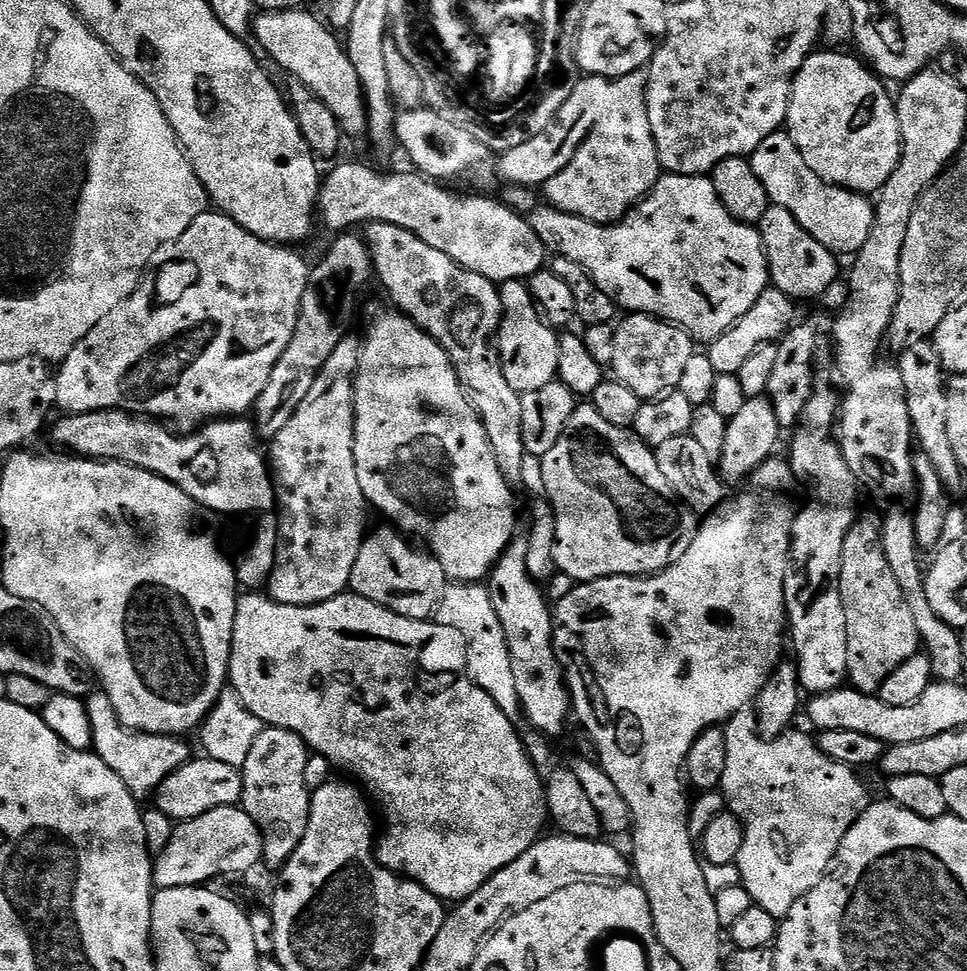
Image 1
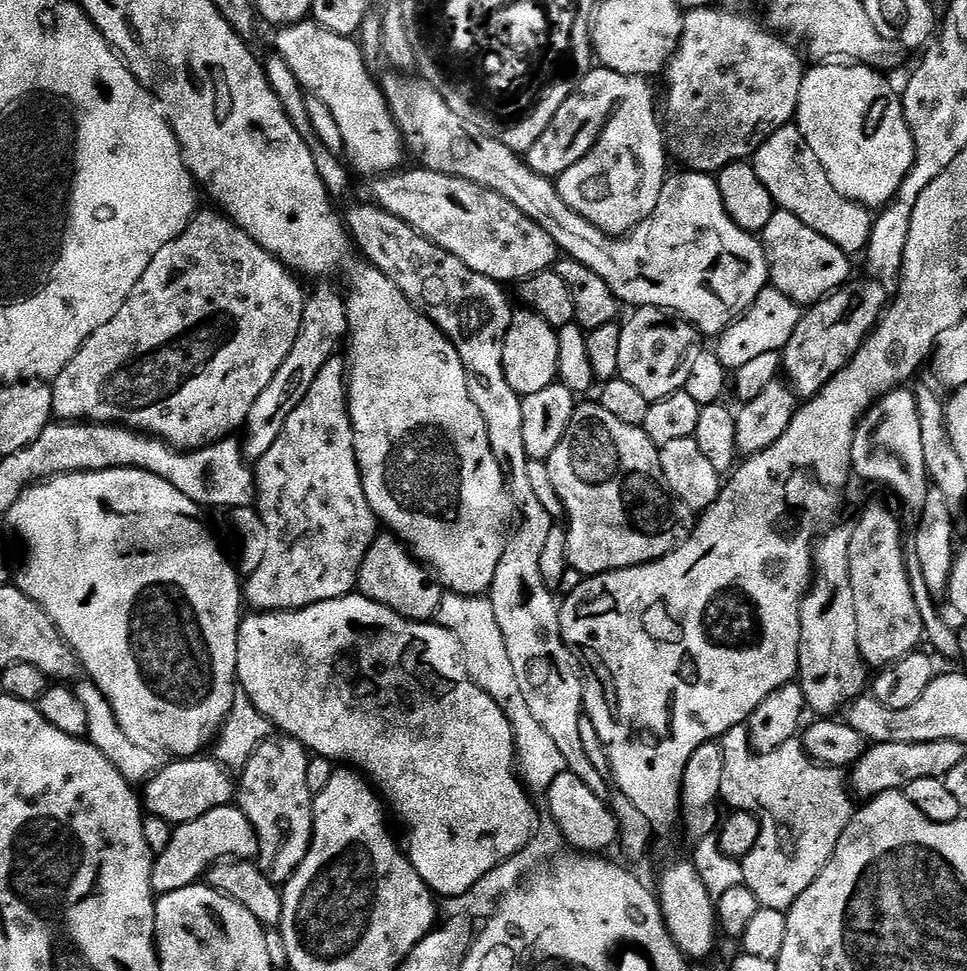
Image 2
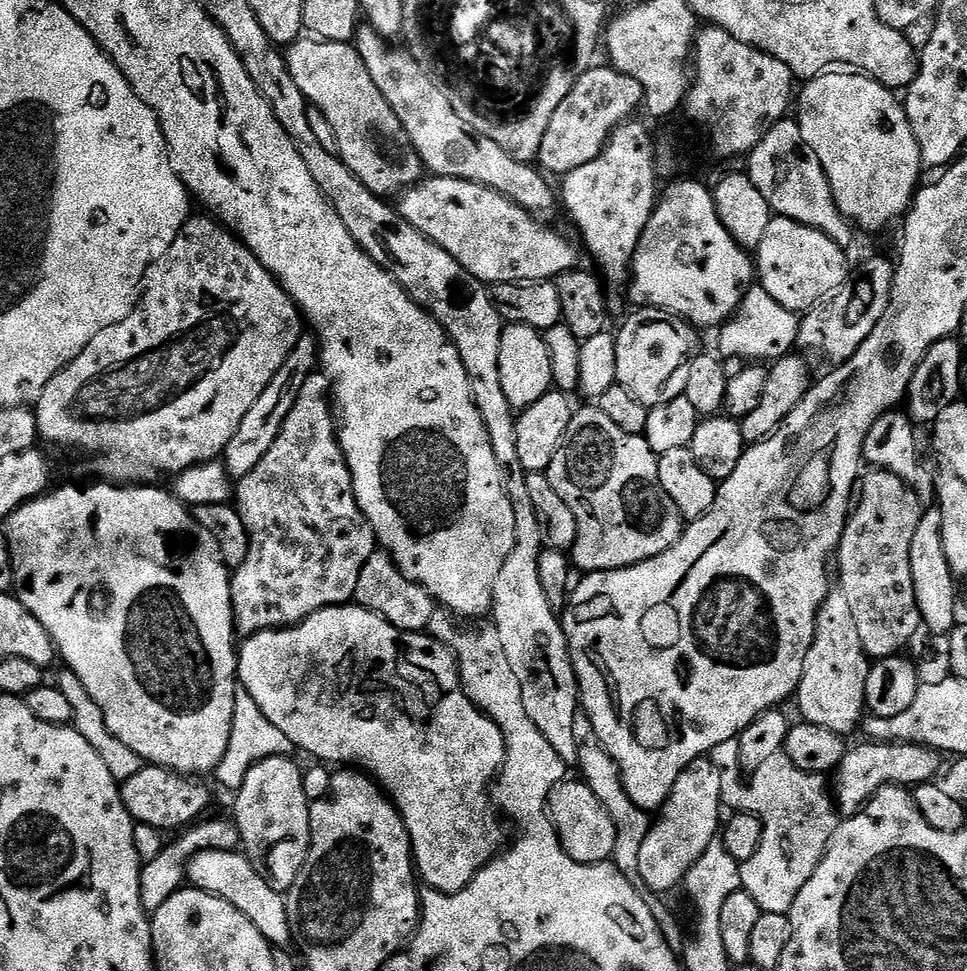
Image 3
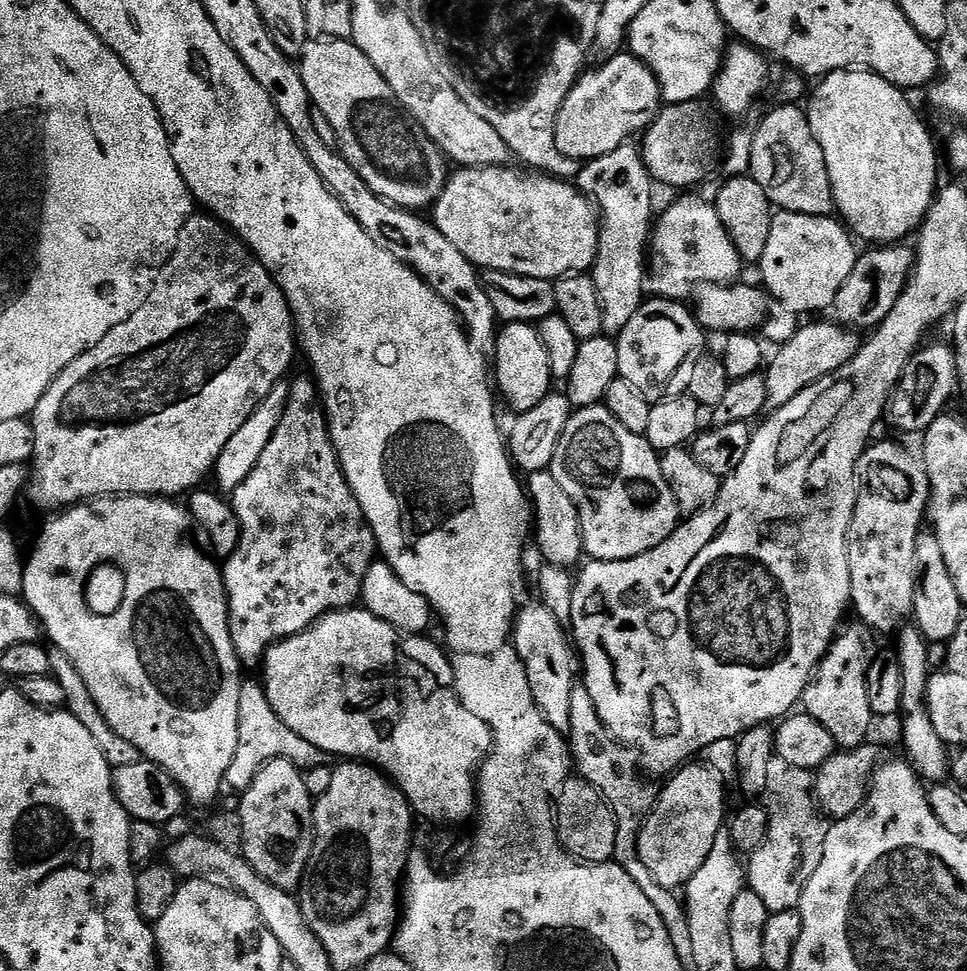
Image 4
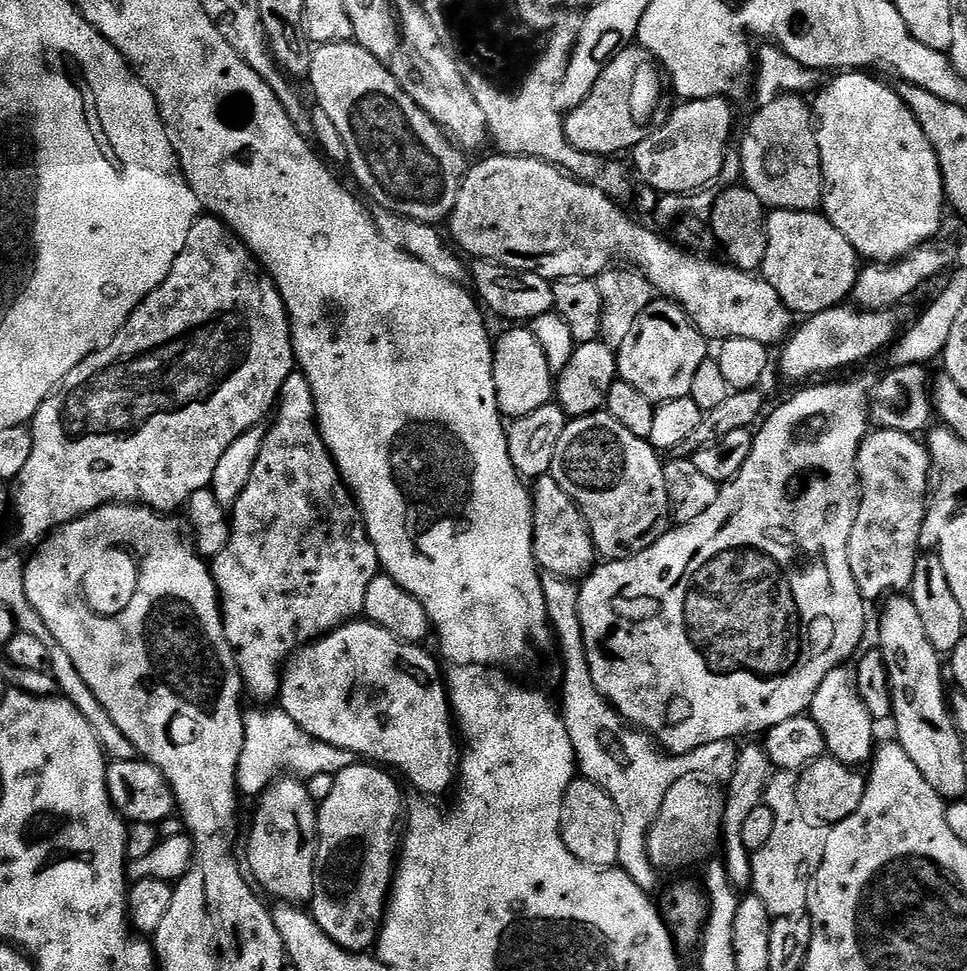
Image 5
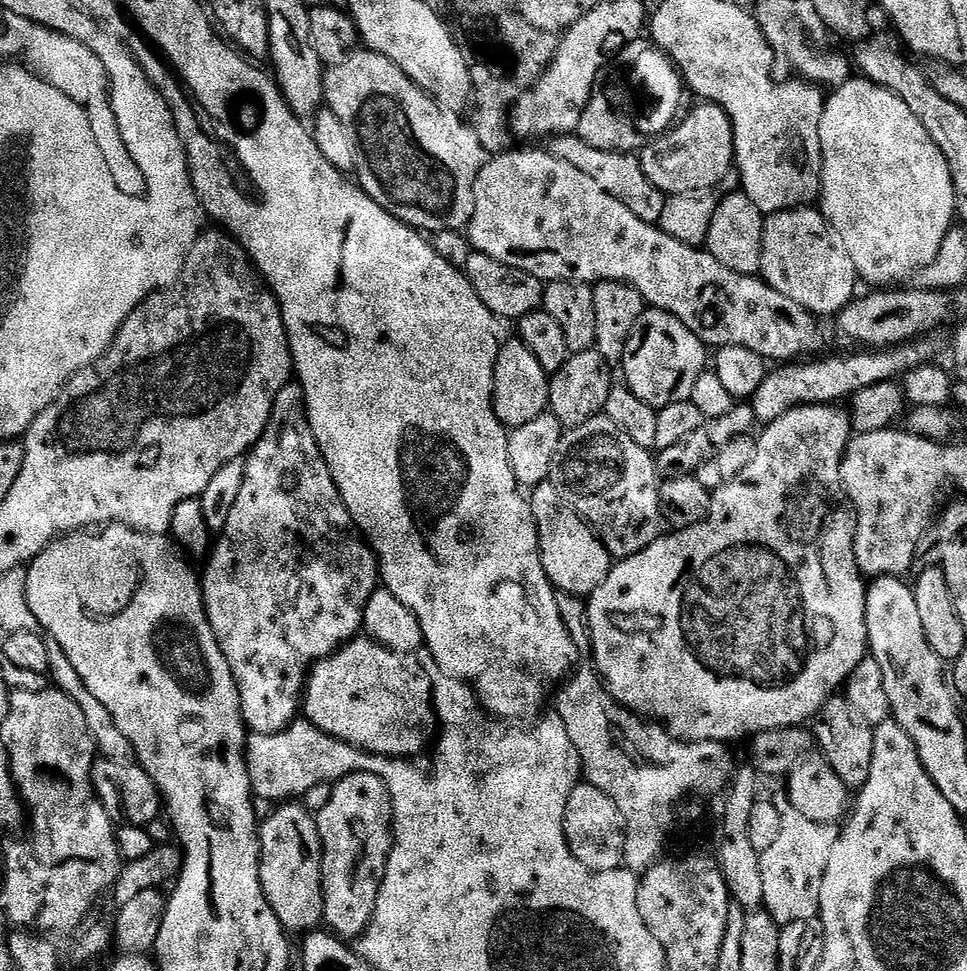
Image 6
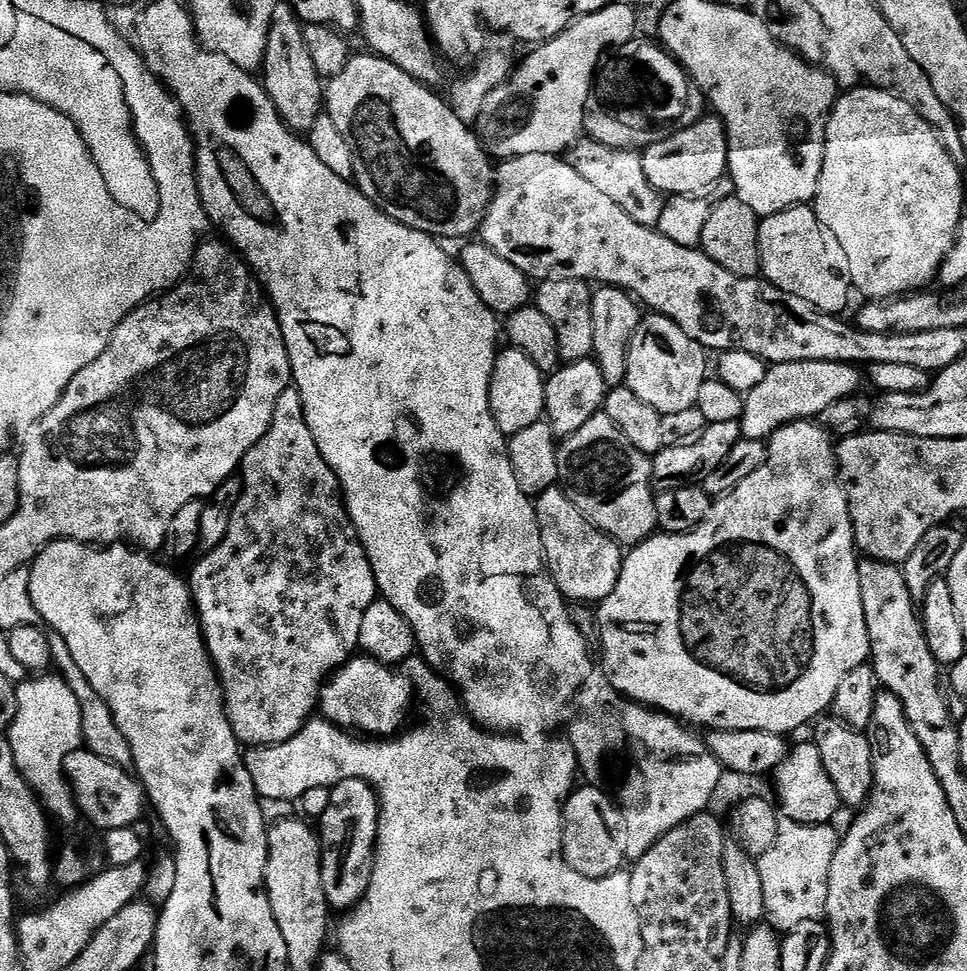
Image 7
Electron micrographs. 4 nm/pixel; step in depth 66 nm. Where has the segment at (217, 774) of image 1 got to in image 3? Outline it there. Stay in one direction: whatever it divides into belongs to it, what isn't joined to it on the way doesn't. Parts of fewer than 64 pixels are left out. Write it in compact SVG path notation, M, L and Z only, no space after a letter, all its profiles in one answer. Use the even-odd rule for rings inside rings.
M142 766L134 778L123 781L121 792L124 805L137 824L149 824L161 830L180 830L199 821L207 813L204 811L212 800L212 792L200 780L203 779L174 772L171 768Z

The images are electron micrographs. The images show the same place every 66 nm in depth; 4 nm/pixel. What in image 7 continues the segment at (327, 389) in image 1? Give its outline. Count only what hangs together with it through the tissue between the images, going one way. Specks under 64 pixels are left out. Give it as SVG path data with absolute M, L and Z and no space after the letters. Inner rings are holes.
M295 386L282 390L278 406L274 406L270 430L266 430L266 434L262 434L259 442L246 454L242 465L240 497L232 507L230 530L226 530L226 538L222 538L217 548L211 549L197 562L196 569L193 570L192 576L190 575L190 587L192 603L196 605L196 614L200 617L200 631L204 633L204 641L209 654L212 655L212 664L220 675L220 685L224 688L224 708L228 711L228 720L232 724L236 739L244 746L267 746L294 738L294 734L298 734L298 730L302 730L304 725L313 719L320 703L320 694L332 673L337 672L347 660L357 655L362 618L378 598L374 570L370 566L360 536L356 533L354 522L348 517L348 510L344 507L340 481L337 480L332 467L322 458L318 442L314 442L314 434L310 434L310 426L306 426L302 394Z

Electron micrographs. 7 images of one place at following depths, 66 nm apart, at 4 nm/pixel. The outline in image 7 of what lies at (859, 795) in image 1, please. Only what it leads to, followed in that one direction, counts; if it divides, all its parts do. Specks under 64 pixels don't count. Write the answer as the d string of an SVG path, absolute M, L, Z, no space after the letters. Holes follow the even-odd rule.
M780 816L778 838L756 861L766 897L766 920L777 933L787 934L794 926L811 920L823 921L828 911L828 879L834 862L838 832L827 824L799 824Z

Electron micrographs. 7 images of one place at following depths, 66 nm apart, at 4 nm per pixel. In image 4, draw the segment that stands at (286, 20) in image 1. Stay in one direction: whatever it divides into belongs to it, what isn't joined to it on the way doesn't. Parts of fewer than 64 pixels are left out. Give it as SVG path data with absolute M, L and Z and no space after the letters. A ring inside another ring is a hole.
M320 38L315 42L309 42L304 47L304 54L299 57L298 67L302 82L306 86L314 107L322 110L322 114L330 118L330 126L334 126L340 155L346 158L346 162L350 162L350 166L354 166L362 182L366 182L366 186L370 186L374 194L378 194L398 208L431 209L436 199L444 193L444 187L448 185L449 161L440 151L440 147L401 111L394 90L390 90L386 78L378 74L374 62L370 62L370 58L366 58L366 54L362 54L362 50L357 44L353 44L351 39Z

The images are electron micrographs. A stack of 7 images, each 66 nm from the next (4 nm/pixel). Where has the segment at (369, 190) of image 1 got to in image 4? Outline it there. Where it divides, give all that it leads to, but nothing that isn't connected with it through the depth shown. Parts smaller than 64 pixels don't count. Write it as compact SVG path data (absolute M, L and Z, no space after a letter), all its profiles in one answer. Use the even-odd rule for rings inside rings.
M497 166L494 168L460 168L453 171L448 177L448 185L444 187L444 193L436 199L434 207L431 209L430 216L434 221L436 228L462 254L471 264L475 264L477 269L487 270L489 272L509 272L515 276L529 276L539 280L557 281L561 276L571 276L573 274L584 274L596 263L598 246L600 245L600 217L598 209L589 197L580 191L575 183L567 179L557 179L555 176L547 174L528 174L532 176L523 176L520 172L515 172L512 166Z

